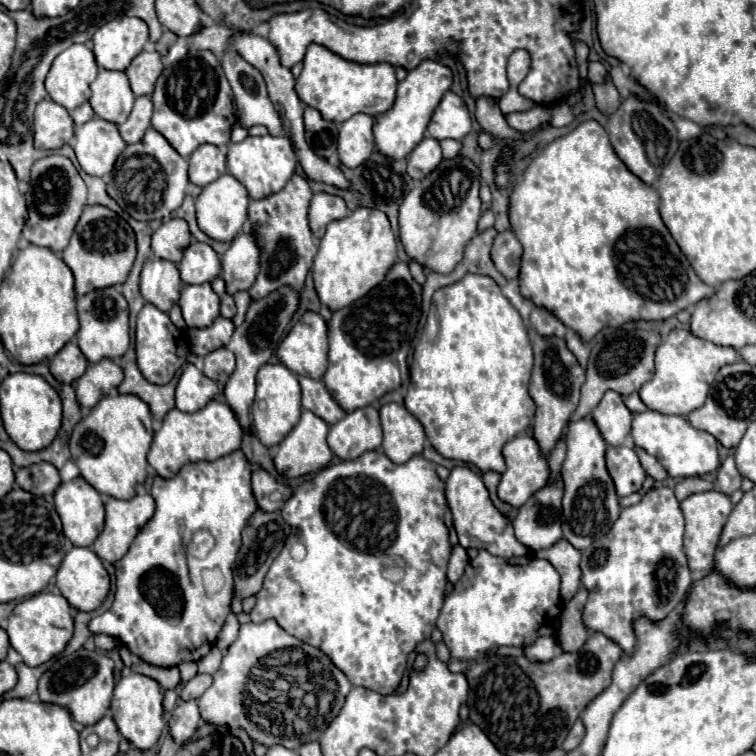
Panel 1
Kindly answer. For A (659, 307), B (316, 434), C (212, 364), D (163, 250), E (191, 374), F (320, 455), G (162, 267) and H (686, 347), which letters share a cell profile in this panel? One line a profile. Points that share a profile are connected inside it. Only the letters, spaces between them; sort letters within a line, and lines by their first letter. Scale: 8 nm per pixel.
A
B F
C
D
E
G
H

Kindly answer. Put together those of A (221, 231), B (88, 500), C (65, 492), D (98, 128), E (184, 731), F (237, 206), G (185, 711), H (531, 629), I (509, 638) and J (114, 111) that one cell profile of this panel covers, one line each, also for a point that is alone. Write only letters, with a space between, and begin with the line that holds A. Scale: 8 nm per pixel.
A F
B C
D
E G
H I
J

